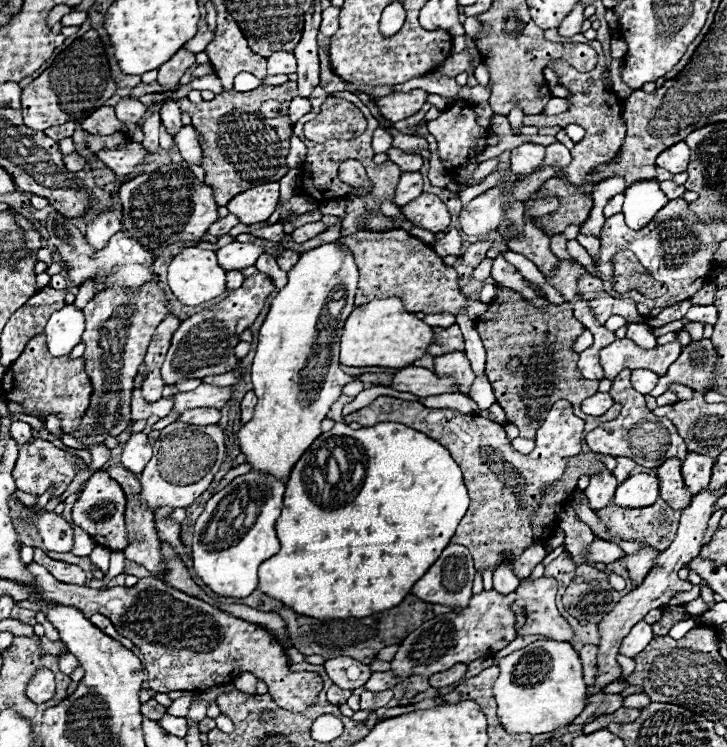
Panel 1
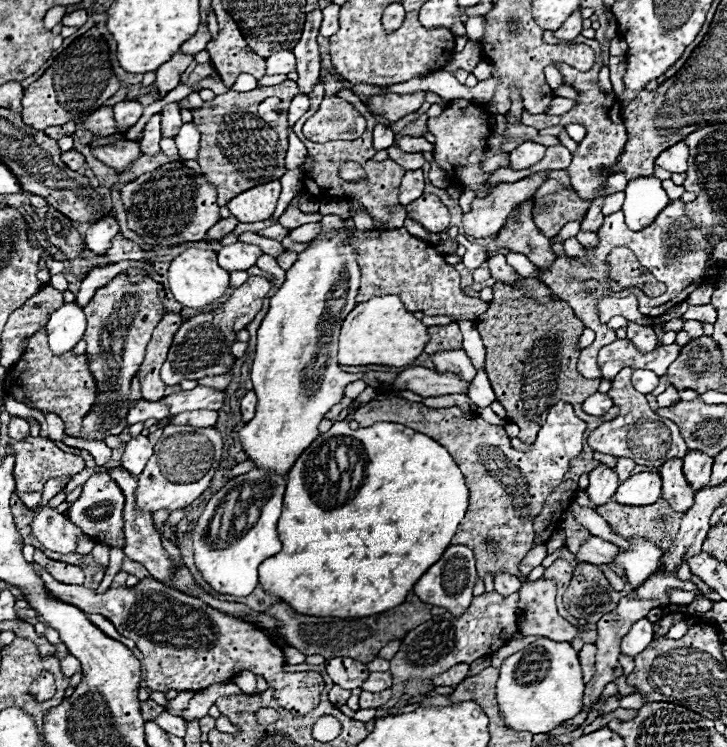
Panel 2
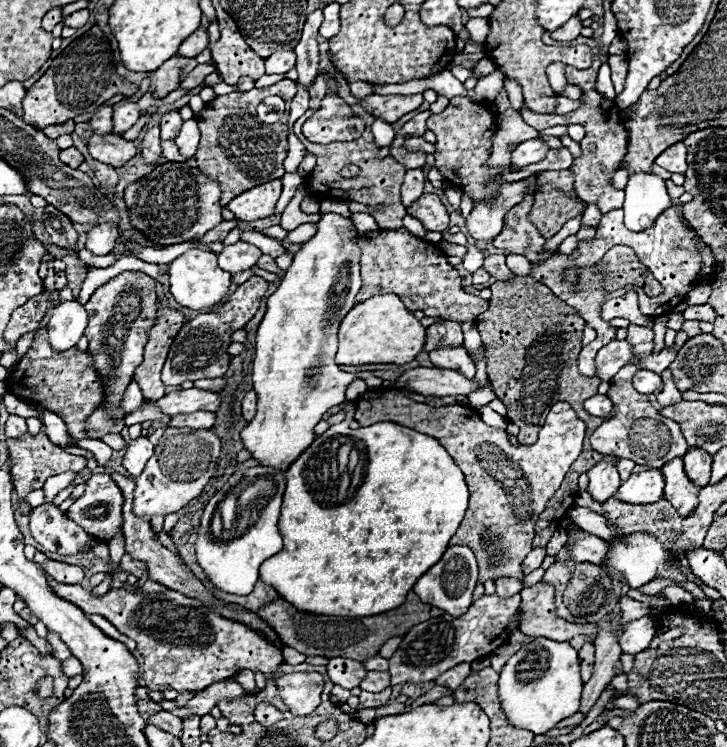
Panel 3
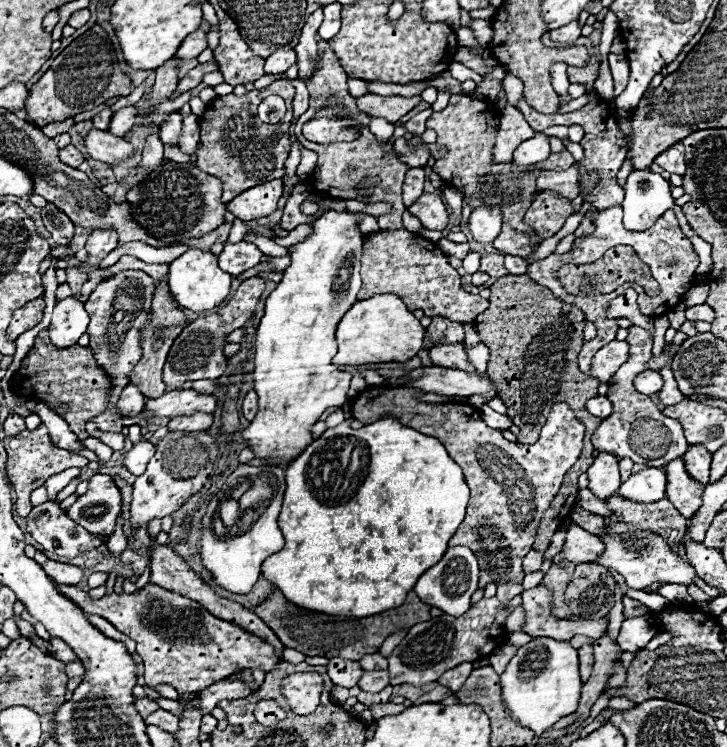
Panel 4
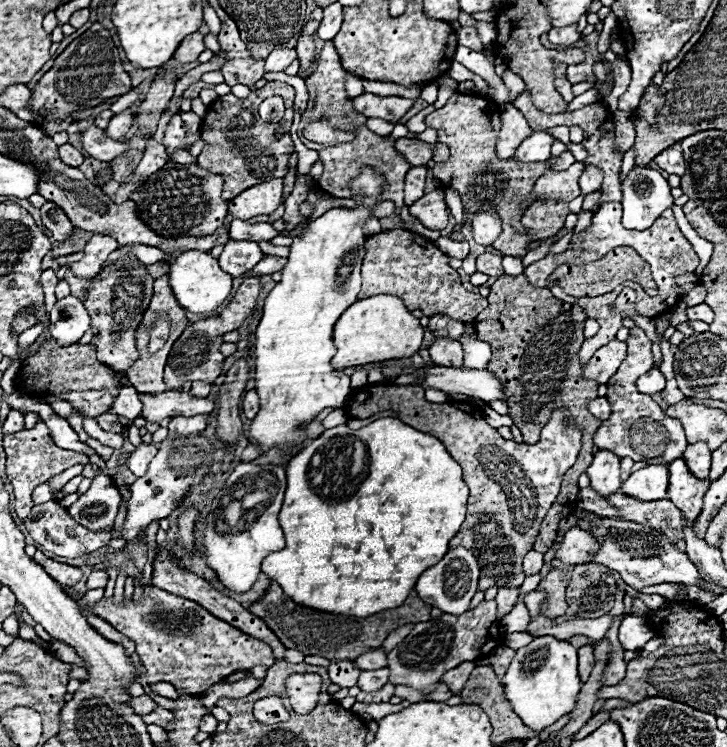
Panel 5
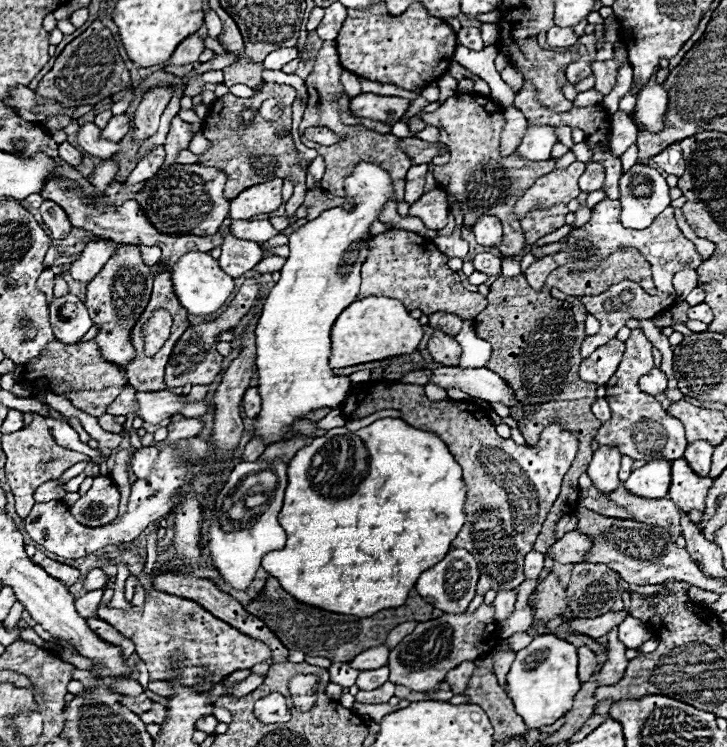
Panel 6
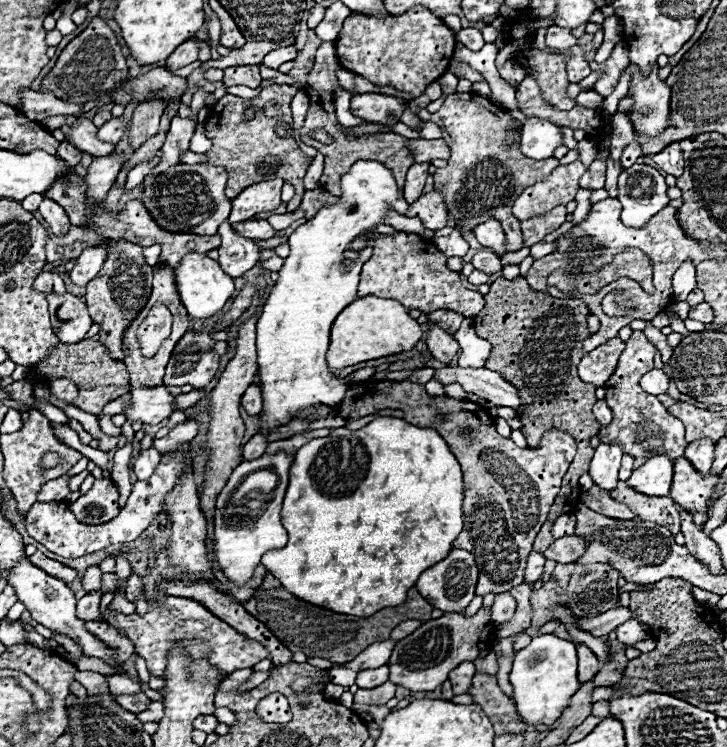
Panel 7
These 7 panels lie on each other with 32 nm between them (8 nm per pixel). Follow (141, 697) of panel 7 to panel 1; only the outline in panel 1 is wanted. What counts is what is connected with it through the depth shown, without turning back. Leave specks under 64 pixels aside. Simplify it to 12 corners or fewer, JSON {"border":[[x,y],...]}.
{"border":[[154,698],[142,704],[144,718],[160,720],[166,708]]}

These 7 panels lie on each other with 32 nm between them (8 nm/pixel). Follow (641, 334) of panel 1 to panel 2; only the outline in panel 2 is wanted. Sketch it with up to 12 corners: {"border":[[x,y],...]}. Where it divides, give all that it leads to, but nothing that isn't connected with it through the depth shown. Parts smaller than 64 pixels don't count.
{"border":[[628,324],[628,340],[642,352],[656,348],[652,326]]}

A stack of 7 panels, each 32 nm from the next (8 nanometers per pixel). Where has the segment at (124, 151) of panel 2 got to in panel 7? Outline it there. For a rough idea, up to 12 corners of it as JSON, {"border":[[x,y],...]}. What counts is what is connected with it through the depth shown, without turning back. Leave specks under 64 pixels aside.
{"border":[[78,118],[66,140],[92,156],[108,156],[116,144],[98,140],[98,128]]}

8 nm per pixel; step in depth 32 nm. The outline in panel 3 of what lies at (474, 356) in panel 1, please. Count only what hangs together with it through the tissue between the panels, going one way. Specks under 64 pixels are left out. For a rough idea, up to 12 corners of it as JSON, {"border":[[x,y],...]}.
{"border":[[460,322],[464,332],[464,348],[478,354],[482,340],[474,322]]}

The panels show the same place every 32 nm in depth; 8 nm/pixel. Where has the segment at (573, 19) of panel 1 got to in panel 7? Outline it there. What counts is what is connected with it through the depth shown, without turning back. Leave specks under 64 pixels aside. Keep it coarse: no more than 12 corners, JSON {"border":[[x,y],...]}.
{"border":[[550,26],[546,44],[568,50],[576,44],[572,30]]}

